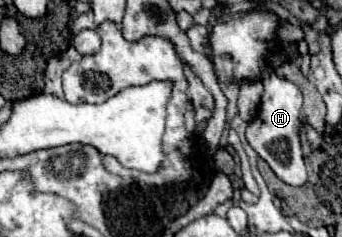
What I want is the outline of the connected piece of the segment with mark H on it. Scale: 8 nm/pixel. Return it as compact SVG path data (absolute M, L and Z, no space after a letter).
M263 65L261 81L265 85L261 107L257 117L249 121L247 127L247 141L257 151L257 155L275 171L275 175L285 181L287 185L303 185L307 181L307 169L303 163L301 143L299 143L299 131L301 131L301 105L303 97L301 91L287 79L275 75L275 71L267 65Z

